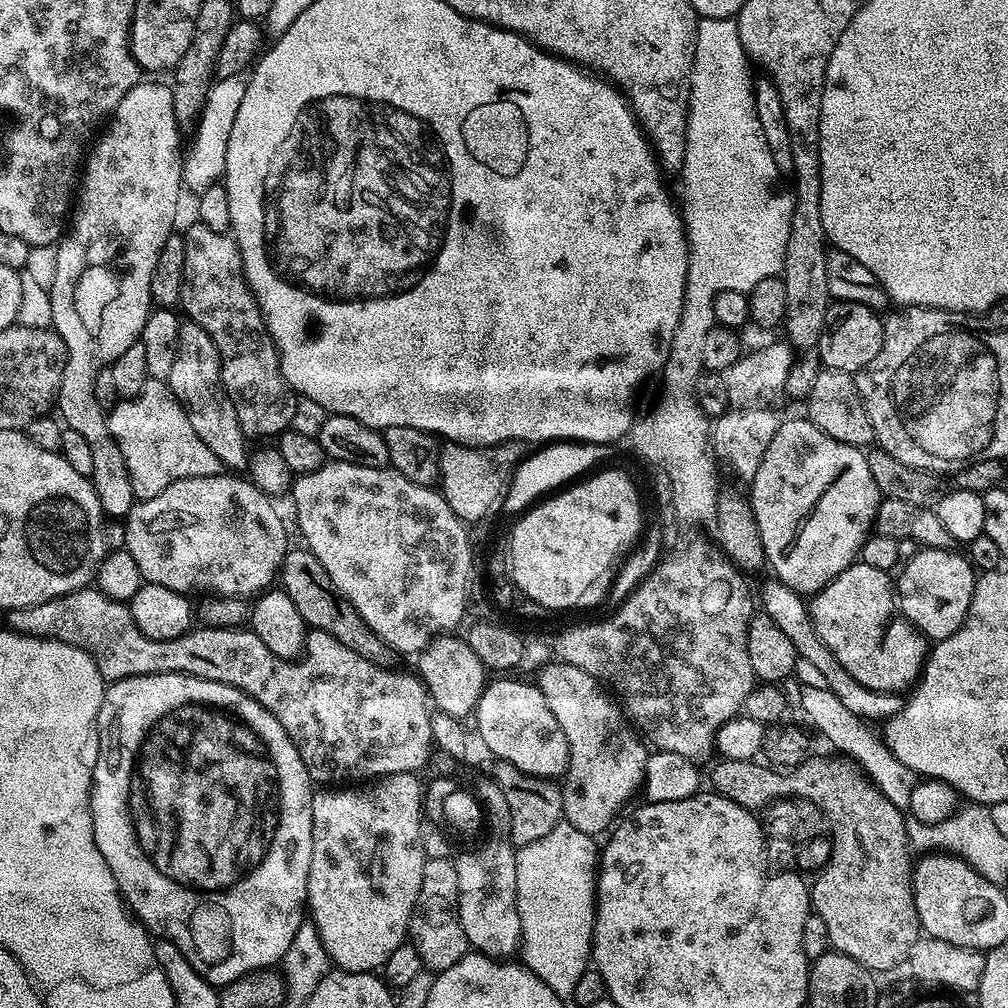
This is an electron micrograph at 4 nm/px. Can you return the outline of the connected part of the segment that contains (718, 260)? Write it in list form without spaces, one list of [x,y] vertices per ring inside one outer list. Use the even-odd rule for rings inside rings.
[[[722,18],[701,19],[696,25],[696,49],[694,50],[694,62],[692,63],[692,79],[690,81],[690,91],[688,94],[688,133],[686,134],[686,158],[684,159],[684,208],[682,204],[682,219],[684,221],[684,233],[688,236],[688,269],[686,270],[686,294],[684,295],[684,305],[678,326],[674,330],[674,338],[670,342],[670,354],[666,358],[662,369],[664,376],[664,389],[660,392],[660,401],[652,408],[652,413],[645,420],[637,419],[633,423],[630,433],[630,441],[636,447],[636,452],[644,460],[649,460],[652,464],[657,464],[656,468],[670,476],[670,501],[672,502],[677,517],[685,516],[688,520],[708,520],[711,521],[716,514],[716,502],[718,499],[718,487],[716,488],[716,464],[718,457],[712,451],[712,429],[710,427],[710,417],[704,412],[700,405],[698,389],[700,387],[699,376],[705,371],[702,362],[702,345],[706,339],[706,334],[716,324],[716,315],[714,314],[714,298],[722,290],[738,290],[742,293],[749,293],[762,282],[762,278],[771,276],[780,276],[784,271],[784,259],[786,258],[786,242],[790,238],[790,222],[792,221],[792,205],[794,196],[791,191],[784,192],[782,177],[776,171],[774,158],[770,158],[770,150],[766,146],[766,134],[762,134],[762,122],[758,122],[758,110],[754,104],[754,88],[748,84],[748,68],[750,61],[744,52],[744,47],[738,34],[738,26],[735,19],[723,20]]]

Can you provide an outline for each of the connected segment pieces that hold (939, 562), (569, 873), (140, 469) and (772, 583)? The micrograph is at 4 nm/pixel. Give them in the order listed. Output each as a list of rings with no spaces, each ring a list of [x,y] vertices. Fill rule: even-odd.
[[[921,548],[914,558],[903,561],[894,580],[898,608],[929,641],[945,640],[962,626],[970,610],[977,569],[967,555],[947,548]],[[901,571],[901,572],[900,572]]]
[[[559,822],[545,837],[523,845],[516,853],[517,898],[516,908],[521,920],[518,956],[554,994],[569,998],[576,992],[584,971],[592,959],[592,931],[596,921],[596,877],[598,875],[597,841],[578,830],[573,824]]]
[[[149,378],[137,396],[119,403],[113,412],[111,409],[107,413],[108,429],[114,442],[118,442],[118,450],[122,450],[122,458],[126,458],[126,470],[137,500],[154,498],[154,494],[182,478],[219,476],[225,471],[218,454],[198,438],[184,405],[165,381]]]
[[[769,578],[760,588],[760,596],[758,592],[758,604],[766,615],[774,618],[774,622],[790,637],[790,642],[794,642],[797,657],[819,669],[826,678],[826,688],[831,690],[834,698],[842,702],[842,706],[846,706],[846,710],[850,710],[850,714],[860,717],[865,722],[887,722],[904,709],[906,700],[903,695],[894,692],[875,692],[862,686],[862,682],[858,682],[854,674],[850,674],[850,670],[846,670],[846,666],[842,666],[842,662],[834,658],[830,646],[826,646],[826,642],[822,642],[822,638],[817,634],[809,605],[801,593],[786,586],[781,580]]]

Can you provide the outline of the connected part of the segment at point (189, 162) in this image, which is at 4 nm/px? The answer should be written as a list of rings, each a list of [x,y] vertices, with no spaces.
[[[220,78],[211,85],[208,101],[197,123],[192,150],[182,160],[182,184],[192,194],[199,194],[223,177],[226,154],[230,142],[230,130],[234,130],[234,118],[238,118],[238,106],[242,106],[245,81],[240,78]]]

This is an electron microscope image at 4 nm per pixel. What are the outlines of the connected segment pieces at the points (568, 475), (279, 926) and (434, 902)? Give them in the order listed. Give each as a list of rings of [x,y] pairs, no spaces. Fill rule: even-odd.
[[[555,441],[539,448],[542,449],[530,455],[517,470],[515,468],[511,473],[506,491],[503,493],[502,506],[506,511],[515,513],[514,515],[523,513],[544,495],[557,491],[564,485],[587,475],[598,466],[596,464],[612,457],[617,447],[613,443],[592,444],[584,441]]]
[[[163,672],[157,676],[131,676],[125,680],[113,680],[105,687],[104,701],[98,714],[98,730],[100,731],[100,753],[98,762],[94,766],[92,775],[92,829],[94,830],[94,842],[106,858],[106,866],[110,866],[110,874],[114,874],[114,882],[120,888],[120,894],[124,898],[124,903],[128,905],[133,917],[139,920],[153,937],[169,940],[182,950],[186,962],[194,966],[194,970],[206,983],[213,986],[223,986],[242,978],[251,972],[259,972],[261,968],[272,968],[279,965],[286,950],[290,949],[290,942],[294,939],[301,923],[306,920],[306,905],[308,903],[308,879],[310,878],[310,858],[312,857],[312,794],[314,785],[308,777],[306,766],[298,754],[292,739],[282,730],[278,718],[270,714],[254,698],[250,698],[244,692],[239,692],[236,688],[222,682],[210,682],[197,676],[186,676],[182,672]]]
[[[448,858],[425,859],[418,902],[408,923],[407,939],[418,950],[420,961],[432,974],[450,970],[454,962],[468,955],[470,945],[459,920],[458,877],[453,861]]]

